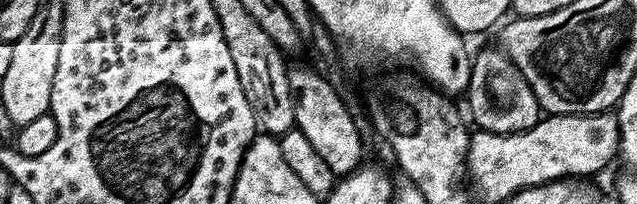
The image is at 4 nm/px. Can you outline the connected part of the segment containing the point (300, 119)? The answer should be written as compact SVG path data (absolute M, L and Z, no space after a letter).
M292 65L287 71L289 92L295 99L295 126L305 132L309 144L313 144L321 160L329 164L336 176L346 176L358 170L363 158L365 141L358 134L357 126L349 114L344 95L337 93L329 80L323 79L319 71L307 66Z

